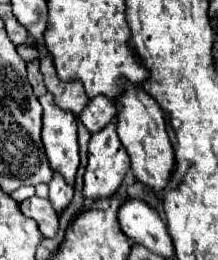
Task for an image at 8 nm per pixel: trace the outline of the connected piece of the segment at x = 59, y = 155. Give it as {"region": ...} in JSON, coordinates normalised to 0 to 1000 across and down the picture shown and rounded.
{"region":[[[234,358],[179,373],[197,412],[197,558],[243,658],[271,658],[307,704],[344,704],[344,658],[362,642],[353,473],[326,427],[252,404]]]}

